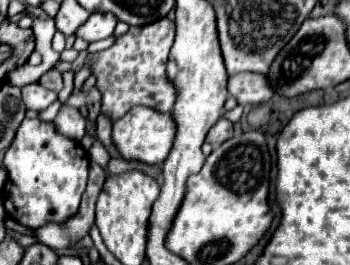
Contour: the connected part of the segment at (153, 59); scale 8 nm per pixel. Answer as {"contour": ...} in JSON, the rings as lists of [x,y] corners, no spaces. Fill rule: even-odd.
{"contour":[[[168,17],[150,25],[130,27],[124,35],[116,37],[112,47],[98,53],[88,53],[86,65],[92,69],[92,75],[96,77],[96,87],[102,93],[100,113],[108,115],[112,123],[136,105],[146,105],[158,111],[170,111],[176,103],[176,85],[170,85],[166,75],[174,29],[176,25]]]}

